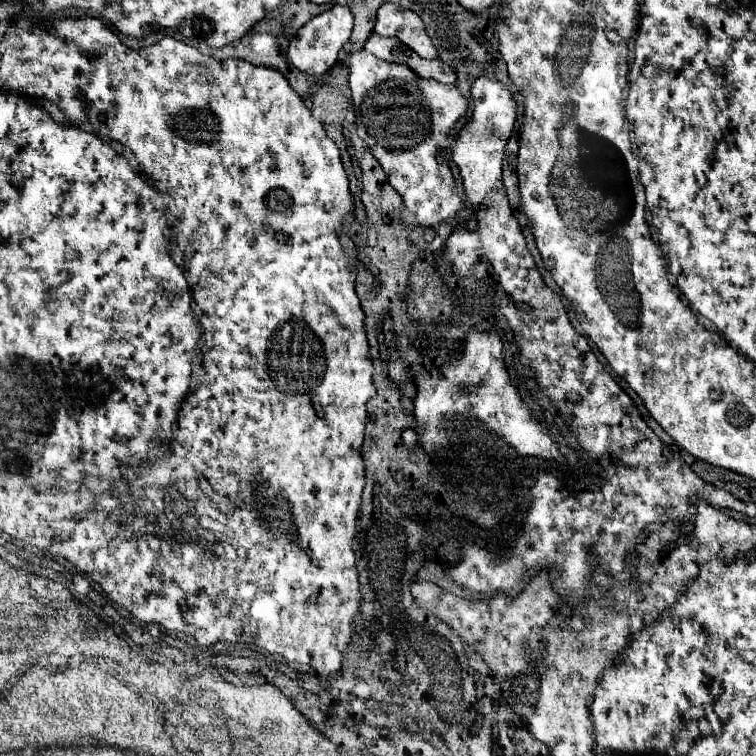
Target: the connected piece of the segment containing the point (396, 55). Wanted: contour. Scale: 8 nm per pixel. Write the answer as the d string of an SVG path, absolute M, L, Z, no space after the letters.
M371 34L371 38L365 42L365 50L369 50L381 60L391 60L397 64L405 64L409 52L407 46L403 46L397 38L383 38L379 34Z

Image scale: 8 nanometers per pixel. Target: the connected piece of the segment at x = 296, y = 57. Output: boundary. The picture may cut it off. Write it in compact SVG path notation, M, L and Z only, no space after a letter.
M333 6L331 10L315 16L291 40L289 52L287 52L291 64L297 66L301 72L311 74L311 76L325 74L337 62L339 50L343 48L343 44L351 36L351 28L353 28L353 16L351 16L351 12L349 12L347 6Z

